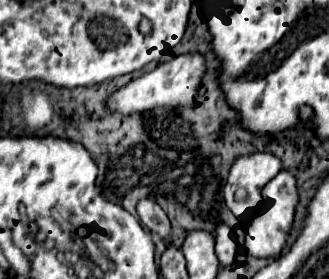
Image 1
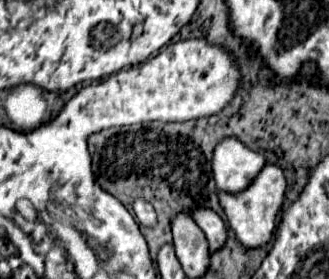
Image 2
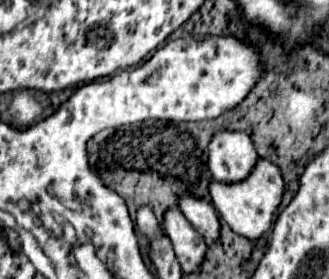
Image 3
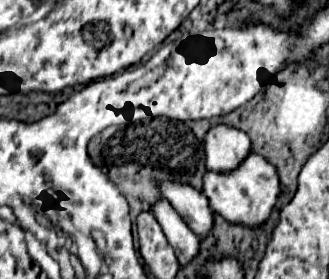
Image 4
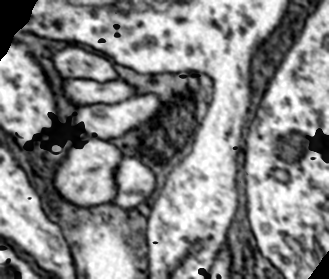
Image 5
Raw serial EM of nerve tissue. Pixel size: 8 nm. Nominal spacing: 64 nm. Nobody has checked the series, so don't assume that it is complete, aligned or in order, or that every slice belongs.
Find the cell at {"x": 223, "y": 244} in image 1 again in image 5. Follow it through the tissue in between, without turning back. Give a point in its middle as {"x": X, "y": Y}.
{"x": 99, "y": 120}

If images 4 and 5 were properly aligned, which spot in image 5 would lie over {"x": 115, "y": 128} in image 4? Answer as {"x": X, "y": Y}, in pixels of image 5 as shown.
{"x": 203, "y": 106}

